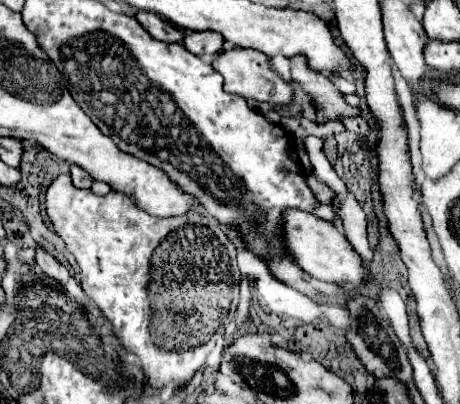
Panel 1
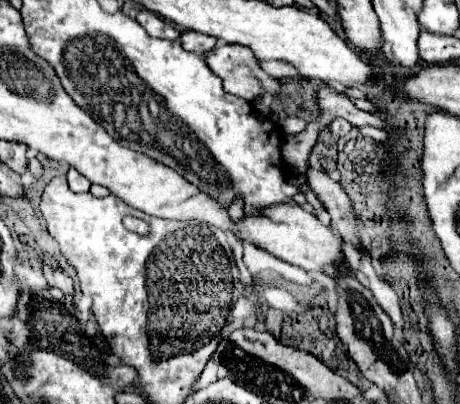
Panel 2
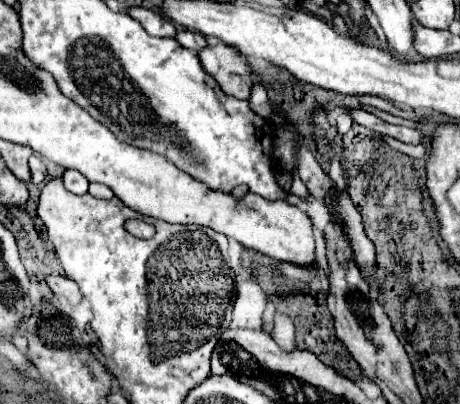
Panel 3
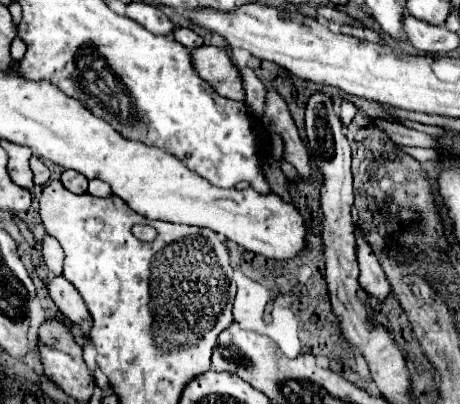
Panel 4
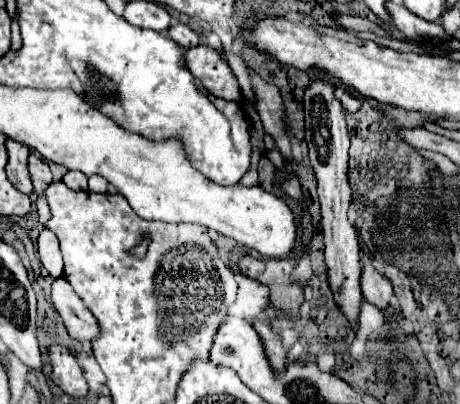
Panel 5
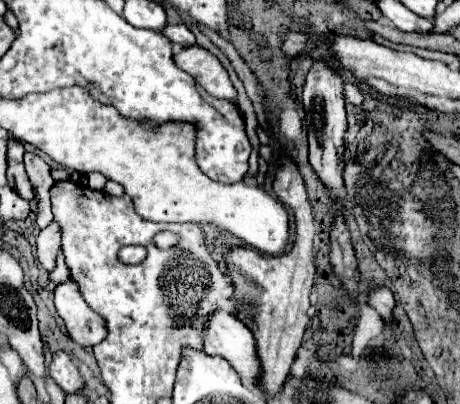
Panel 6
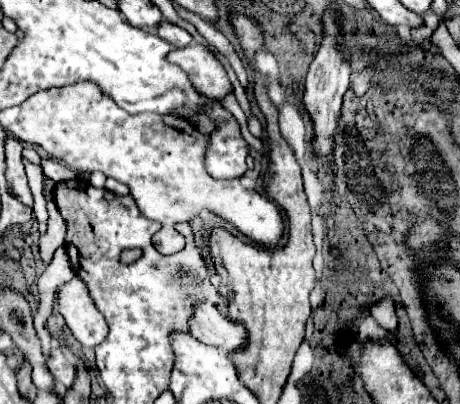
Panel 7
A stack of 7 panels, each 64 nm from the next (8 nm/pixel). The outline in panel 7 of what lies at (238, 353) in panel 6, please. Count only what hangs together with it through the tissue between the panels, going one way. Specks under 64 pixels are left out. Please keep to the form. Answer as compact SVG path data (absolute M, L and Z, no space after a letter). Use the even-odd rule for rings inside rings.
M198 302L194 308L194 316L190 318L190 334L226 354L240 350L246 340L244 326L222 316L210 302Z

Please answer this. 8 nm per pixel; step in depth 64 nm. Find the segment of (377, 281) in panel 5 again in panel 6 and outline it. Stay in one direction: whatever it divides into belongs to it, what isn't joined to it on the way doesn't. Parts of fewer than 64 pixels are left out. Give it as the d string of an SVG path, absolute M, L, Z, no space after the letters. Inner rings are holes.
M376 288L376 290L370 290L368 292L368 304L382 316L382 320L386 324L390 324L394 320L392 316L392 310L396 306L396 300L392 296L392 292L388 288Z

